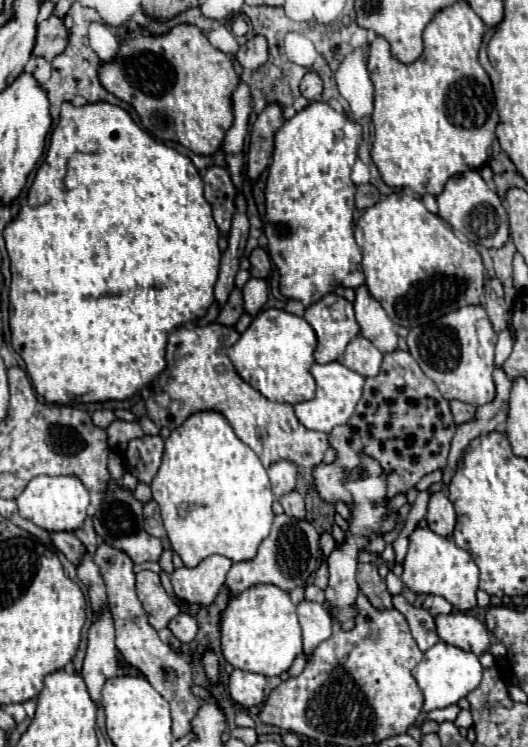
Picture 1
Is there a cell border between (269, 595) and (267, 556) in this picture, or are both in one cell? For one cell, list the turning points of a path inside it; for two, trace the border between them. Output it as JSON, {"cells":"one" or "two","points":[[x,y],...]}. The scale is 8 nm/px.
{"cells":"two","points":[[230,597],[238,596],[241,592],[245,592],[245,590],[257,584],[272,584],[289,593]]}

